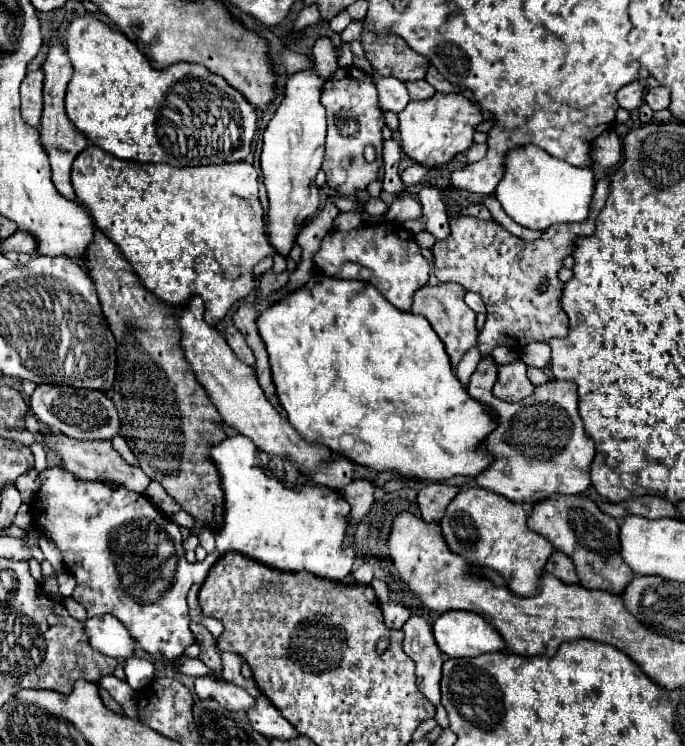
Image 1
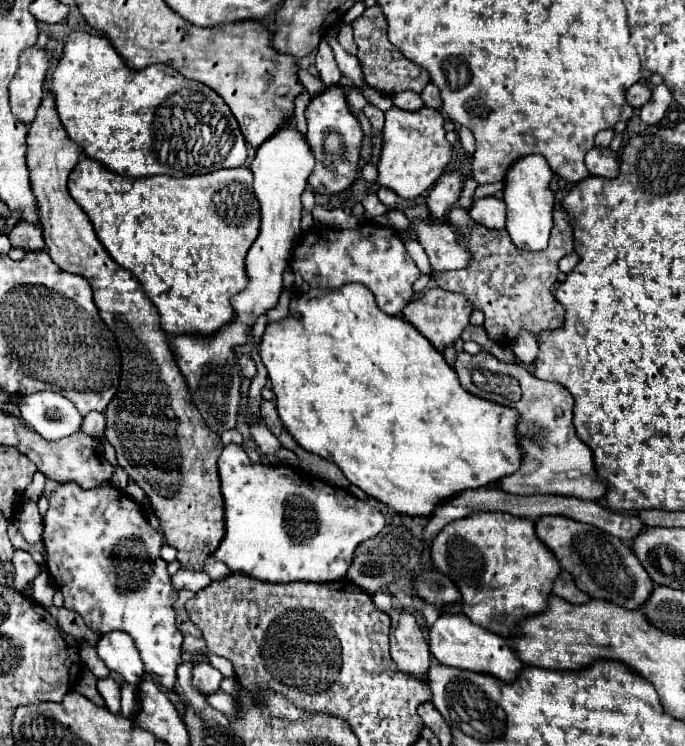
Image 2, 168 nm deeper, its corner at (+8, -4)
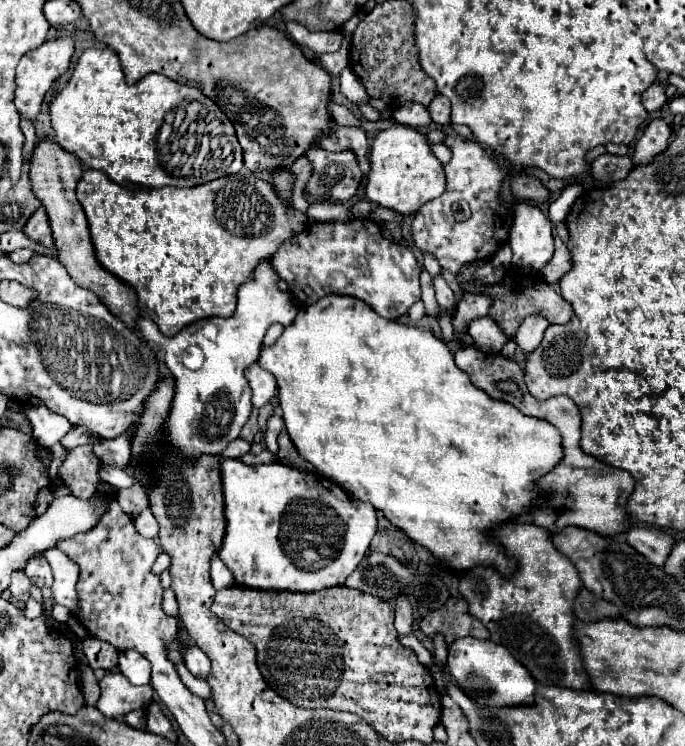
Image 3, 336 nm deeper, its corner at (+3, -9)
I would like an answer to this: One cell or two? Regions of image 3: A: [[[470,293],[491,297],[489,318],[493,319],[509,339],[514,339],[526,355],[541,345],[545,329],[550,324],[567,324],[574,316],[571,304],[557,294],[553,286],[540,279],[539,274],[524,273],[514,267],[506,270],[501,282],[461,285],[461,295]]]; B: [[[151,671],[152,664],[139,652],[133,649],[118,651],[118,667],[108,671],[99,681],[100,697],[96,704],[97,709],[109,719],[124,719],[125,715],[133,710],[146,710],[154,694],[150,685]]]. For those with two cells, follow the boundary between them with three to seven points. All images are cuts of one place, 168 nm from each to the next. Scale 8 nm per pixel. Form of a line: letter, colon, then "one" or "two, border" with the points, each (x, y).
A: two, border (550, 323), (541, 315), (528, 315), (516, 329), (514, 338)
B: two, border (116, 669), (133, 684), (149, 684)

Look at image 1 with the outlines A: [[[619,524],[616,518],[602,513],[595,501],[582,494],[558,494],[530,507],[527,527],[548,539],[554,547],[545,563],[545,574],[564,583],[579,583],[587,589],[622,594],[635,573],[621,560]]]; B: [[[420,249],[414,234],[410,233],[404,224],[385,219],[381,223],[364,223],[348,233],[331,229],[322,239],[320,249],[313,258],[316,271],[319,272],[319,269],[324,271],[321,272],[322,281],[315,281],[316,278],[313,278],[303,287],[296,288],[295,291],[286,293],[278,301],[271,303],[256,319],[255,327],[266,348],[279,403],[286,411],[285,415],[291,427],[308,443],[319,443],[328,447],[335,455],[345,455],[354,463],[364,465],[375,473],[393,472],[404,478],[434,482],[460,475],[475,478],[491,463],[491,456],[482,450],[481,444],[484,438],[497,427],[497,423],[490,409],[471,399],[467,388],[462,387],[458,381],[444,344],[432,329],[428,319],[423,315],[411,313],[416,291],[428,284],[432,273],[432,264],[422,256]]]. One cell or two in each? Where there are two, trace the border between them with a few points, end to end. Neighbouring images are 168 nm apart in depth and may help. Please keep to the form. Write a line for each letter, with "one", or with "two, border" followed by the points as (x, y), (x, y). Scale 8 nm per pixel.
A: two, border (555, 550), (561, 550), (571, 560), (579, 582)
B: two, border (322, 275), (356, 278), (368, 282), (394, 306), (410, 312)

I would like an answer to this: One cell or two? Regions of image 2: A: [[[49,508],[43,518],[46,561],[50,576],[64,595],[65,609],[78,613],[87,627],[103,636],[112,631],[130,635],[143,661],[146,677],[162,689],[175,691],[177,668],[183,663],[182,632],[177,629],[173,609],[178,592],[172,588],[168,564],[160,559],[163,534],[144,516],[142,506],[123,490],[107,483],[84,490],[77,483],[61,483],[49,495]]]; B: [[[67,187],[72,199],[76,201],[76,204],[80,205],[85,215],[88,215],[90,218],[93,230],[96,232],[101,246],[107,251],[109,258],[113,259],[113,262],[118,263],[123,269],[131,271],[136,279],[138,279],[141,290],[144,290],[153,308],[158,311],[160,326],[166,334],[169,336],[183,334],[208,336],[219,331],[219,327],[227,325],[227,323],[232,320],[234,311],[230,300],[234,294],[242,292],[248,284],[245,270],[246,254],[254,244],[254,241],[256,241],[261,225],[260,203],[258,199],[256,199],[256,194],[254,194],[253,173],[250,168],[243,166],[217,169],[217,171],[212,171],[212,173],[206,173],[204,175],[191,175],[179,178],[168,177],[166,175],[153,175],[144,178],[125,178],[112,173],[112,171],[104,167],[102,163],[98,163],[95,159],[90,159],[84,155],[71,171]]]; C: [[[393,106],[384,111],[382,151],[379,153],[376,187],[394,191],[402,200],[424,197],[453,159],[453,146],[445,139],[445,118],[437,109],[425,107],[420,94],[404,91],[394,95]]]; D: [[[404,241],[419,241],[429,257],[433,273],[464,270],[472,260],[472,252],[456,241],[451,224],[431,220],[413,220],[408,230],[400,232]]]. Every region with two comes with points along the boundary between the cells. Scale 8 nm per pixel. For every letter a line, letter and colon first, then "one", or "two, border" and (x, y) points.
A: one
B: one
C: two, border (393, 106), (411, 111), (417, 110), (422, 106), (424, 107)
D: one

